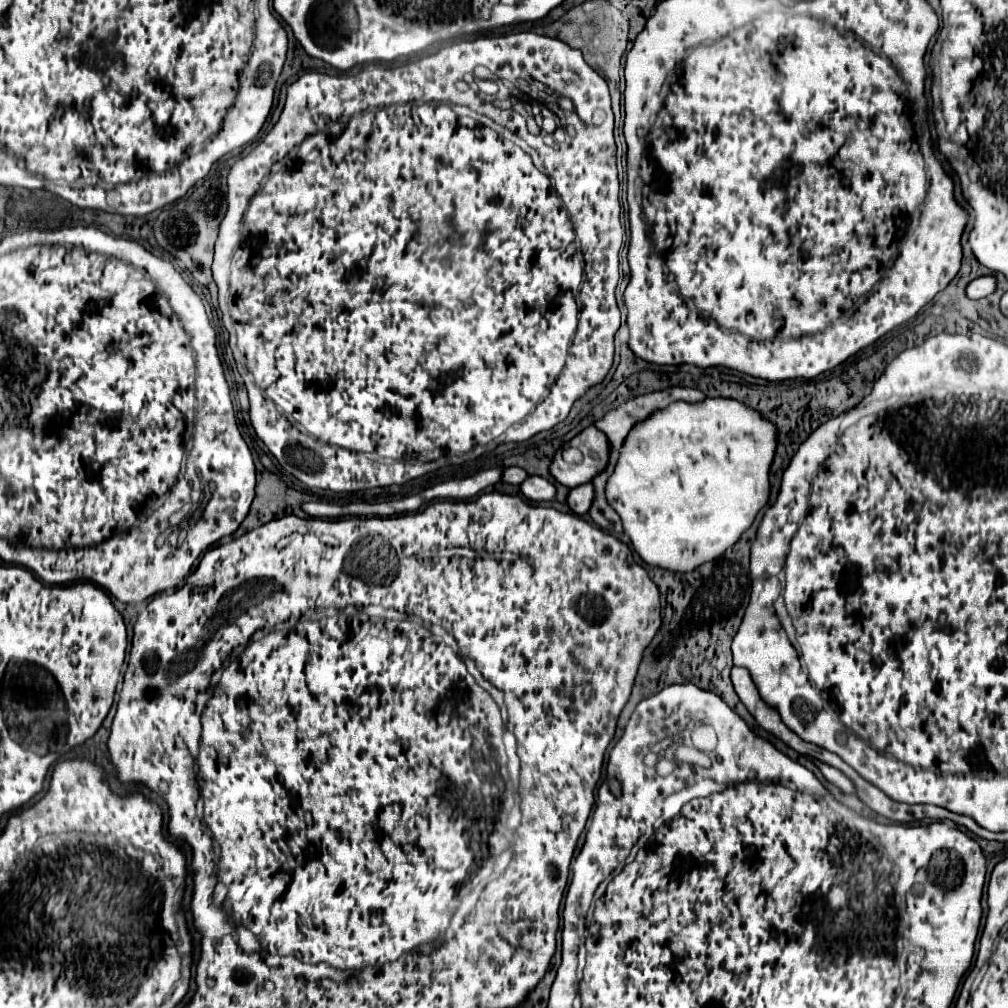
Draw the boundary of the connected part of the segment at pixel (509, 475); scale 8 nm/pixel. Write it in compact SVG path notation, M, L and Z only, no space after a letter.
M507 467L501 475L501 481L511 483L511 485L519 485L525 477L527 477L527 473L521 467Z

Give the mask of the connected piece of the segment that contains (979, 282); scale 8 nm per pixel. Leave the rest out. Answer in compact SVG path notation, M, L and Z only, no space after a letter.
M985 275L985 277L977 277L973 279L967 287L965 287L965 295L969 299L983 299L987 295L991 295L995 291L995 277L993 275Z

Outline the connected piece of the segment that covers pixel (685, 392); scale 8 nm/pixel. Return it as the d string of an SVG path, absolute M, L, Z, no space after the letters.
M669 387L663 391L653 391L653 393L645 393L639 395L635 399L629 399L625 403L621 403L619 407L611 409L609 413L605 413L605 417L595 421L595 427L599 431L603 431L609 439L609 463L607 467L601 471L607 477L613 473L613 467L617 463L617 451L621 447L621 439L625 439L625 435L629 433L629 427L633 427L633 423L637 419L645 419L645 415L649 415L655 409L667 407L671 401L683 399L683 401L701 401L705 395L699 387Z

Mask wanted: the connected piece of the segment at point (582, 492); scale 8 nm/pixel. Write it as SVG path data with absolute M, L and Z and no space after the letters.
M585 483L581 487L575 487L567 495L567 505L577 515L587 513L589 507L591 507L591 501L593 501L593 485L591 483Z

